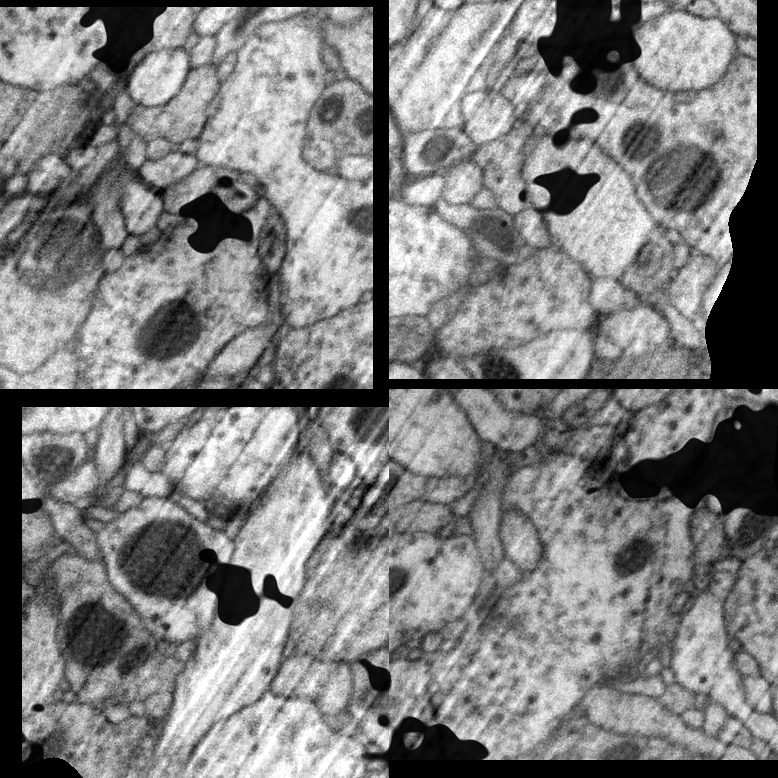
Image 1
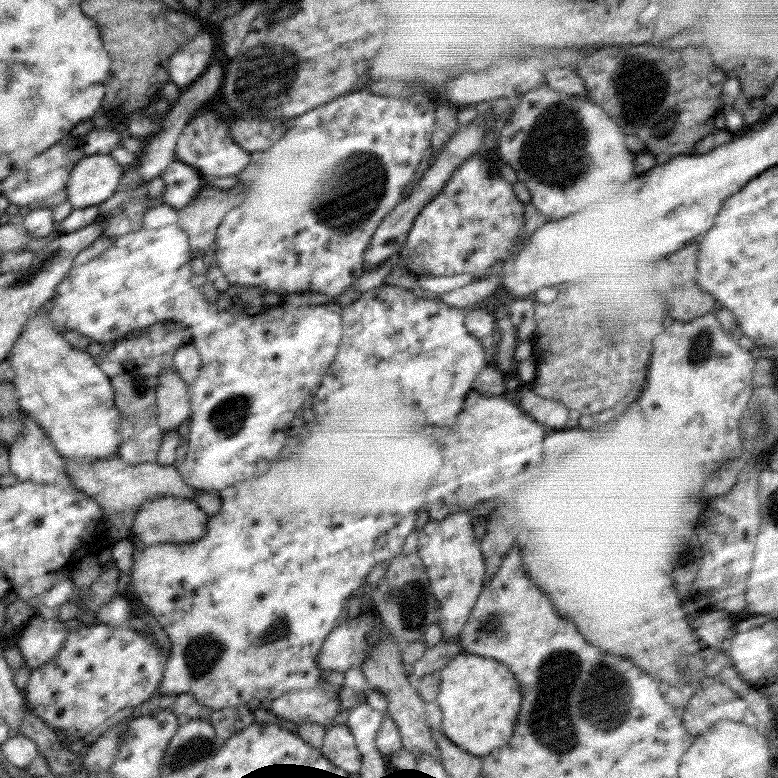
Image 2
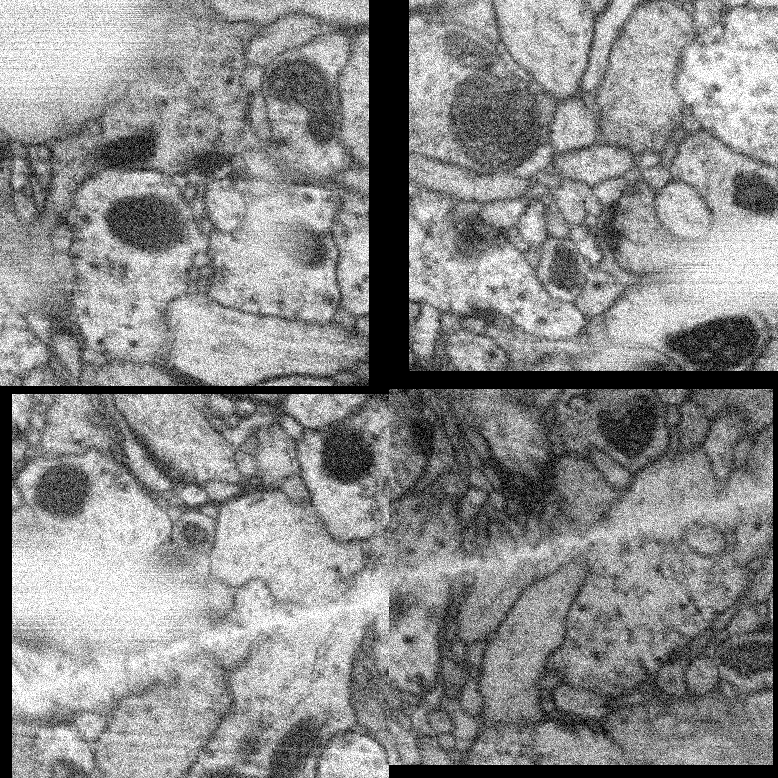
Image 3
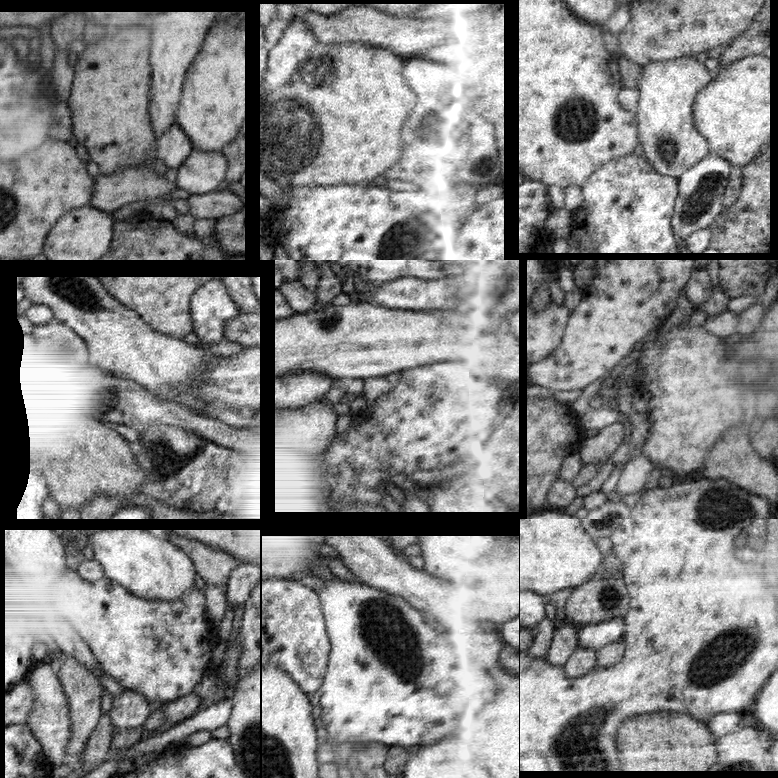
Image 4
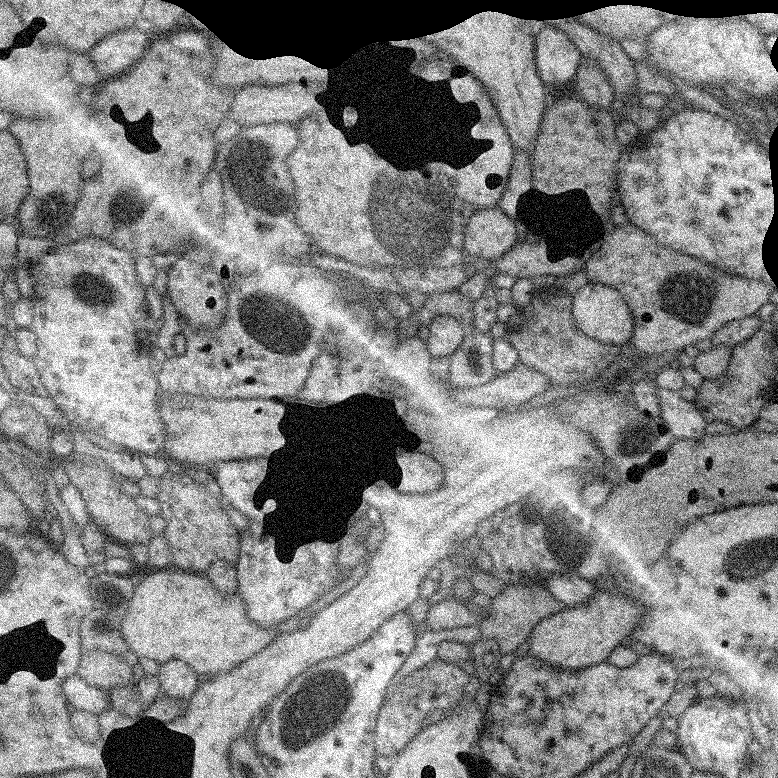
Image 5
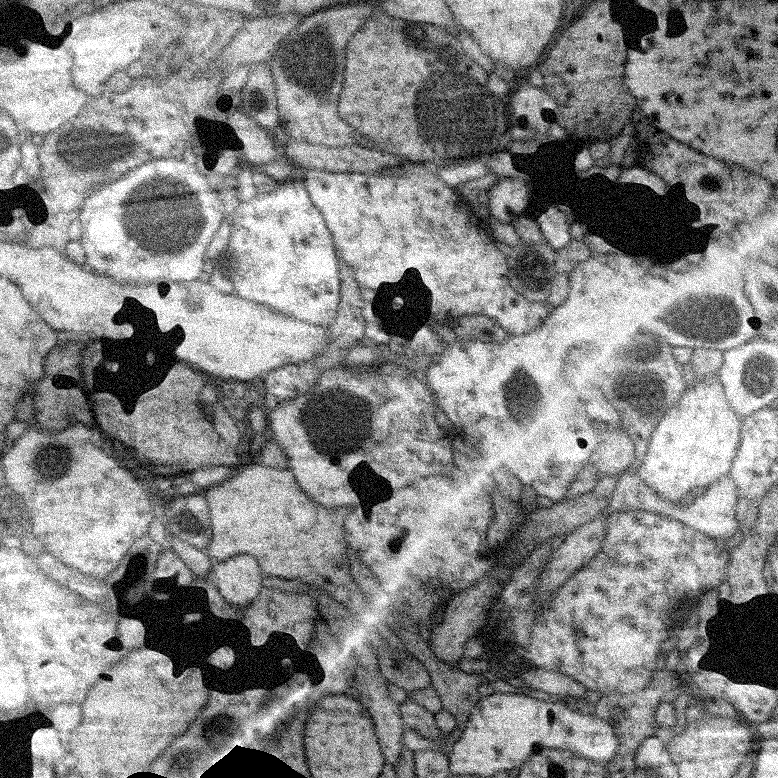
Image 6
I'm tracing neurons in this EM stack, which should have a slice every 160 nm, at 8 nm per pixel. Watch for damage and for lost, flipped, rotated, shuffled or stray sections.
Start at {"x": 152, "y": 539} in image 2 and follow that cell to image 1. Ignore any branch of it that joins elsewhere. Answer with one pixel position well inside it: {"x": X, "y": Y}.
{"x": 522, "y": 543}

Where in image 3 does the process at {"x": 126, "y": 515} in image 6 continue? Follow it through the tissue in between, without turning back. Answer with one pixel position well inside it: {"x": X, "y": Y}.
{"x": 102, "y": 523}

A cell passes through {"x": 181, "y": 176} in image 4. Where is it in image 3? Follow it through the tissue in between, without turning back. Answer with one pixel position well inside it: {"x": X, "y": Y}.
{"x": 573, "y": 127}

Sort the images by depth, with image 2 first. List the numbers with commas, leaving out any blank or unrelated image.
2, 1, 6, 3, 5, 4

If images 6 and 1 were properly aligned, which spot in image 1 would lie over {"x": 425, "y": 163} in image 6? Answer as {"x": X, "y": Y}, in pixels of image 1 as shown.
{"x": 104, "y": 291}

